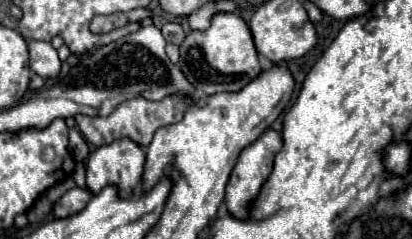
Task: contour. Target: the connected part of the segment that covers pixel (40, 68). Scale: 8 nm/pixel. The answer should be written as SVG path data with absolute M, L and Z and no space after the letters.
M31 41L29 43L29 67L43 79L57 77L61 71L61 61L57 57L57 51L51 47L51 43L45 41Z

